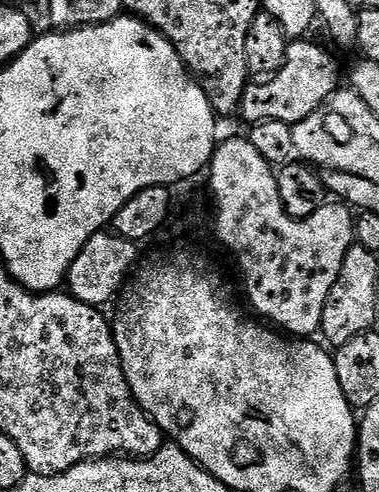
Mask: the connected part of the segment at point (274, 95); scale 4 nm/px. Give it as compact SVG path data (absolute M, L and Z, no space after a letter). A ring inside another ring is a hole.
M295 38L287 45L287 61L281 70L262 82L248 83L238 115L244 116L248 125L272 120L294 126L326 104L339 87L339 68L334 58L321 45L314 44L311 38Z

